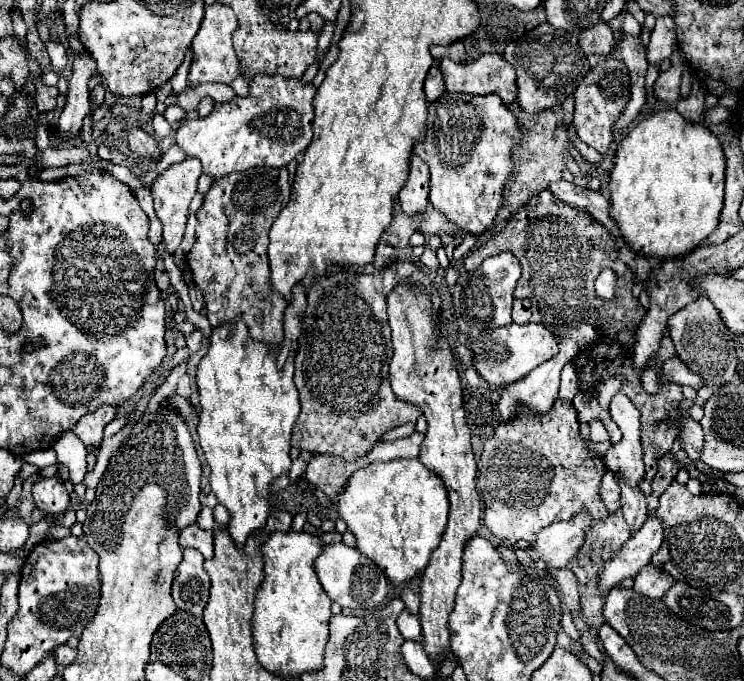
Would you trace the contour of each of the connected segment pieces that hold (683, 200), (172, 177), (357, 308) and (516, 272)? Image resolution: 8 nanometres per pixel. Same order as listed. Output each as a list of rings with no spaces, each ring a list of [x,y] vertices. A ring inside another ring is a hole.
[[[659,109],[639,121],[617,145],[611,171],[611,217],[635,251],[657,259],[685,255],[695,249],[719,223],[725,185],[725,155],[717,137],[701,123],[689,123],[677,109]]]
[[[185,159],[181,163],[171,165],[167,171],[163,171],[161,175],[155,177],[153,185],[151,185],[151,197],[155,201],[155,213],[159,217],[159,221],[163,223],[163,241],[167,243],[167,251],[173,253],[185,233],[185,221],[189,215],[189,203],[197,191],[197,179],[201,175],[201,163],[199,159]]]
[[[409,259],[395,261],[373,275],[339,271],[311,283],[303,317],[305,331],[295,355],[295,385],[301,399],[301,413],[293,427],[293,447],[355,461],[363,457],[387,429],[417,421],[421,411],[415,409],[415,405],[395,399],[389,385],[393,347],[385,299],[395,285],[409,277],[431,291],[435,313],[439,315],[439,293],[429,277]]]
[[[499,253],[495,257],[485,259],[479,269],[475,269],[469,277],[469,283],[461,291],[461,317],[465,323],[473,327],[505,327],[511,323],[511,303],[513,291],[521,277],[521,265],[511,253]]]

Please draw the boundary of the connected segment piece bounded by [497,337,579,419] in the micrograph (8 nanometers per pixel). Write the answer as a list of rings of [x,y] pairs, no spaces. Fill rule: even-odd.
[[[563,337],[559,339],[559,353],[555,357],[519,379],[519,383],[511,383],[509,387],[505,387],[497,405],[501,419],[509,419],[515,413],[517,403],[525,403],[539,413],[547,413],[559,391],[561,369],[569,359],[577,355],[577,351],[577,341],[571,337]]]

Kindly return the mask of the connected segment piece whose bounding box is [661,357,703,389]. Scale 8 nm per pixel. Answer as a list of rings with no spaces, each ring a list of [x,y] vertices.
[[[679,357],[667,359],[667,361],[663,363],[663,367],[661,367],[661,375],[663,375],[663,379],[673,381],[673,383],[677,383],[677,385],[689,385],[689,387],[693,387],[693,389],[703,387],[703,379],[701,379],[699,375],[691,373],[691,371],[687,369],[687,365],[685,365]]]

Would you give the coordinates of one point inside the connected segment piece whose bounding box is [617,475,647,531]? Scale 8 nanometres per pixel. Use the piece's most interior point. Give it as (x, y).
(633, 505)

